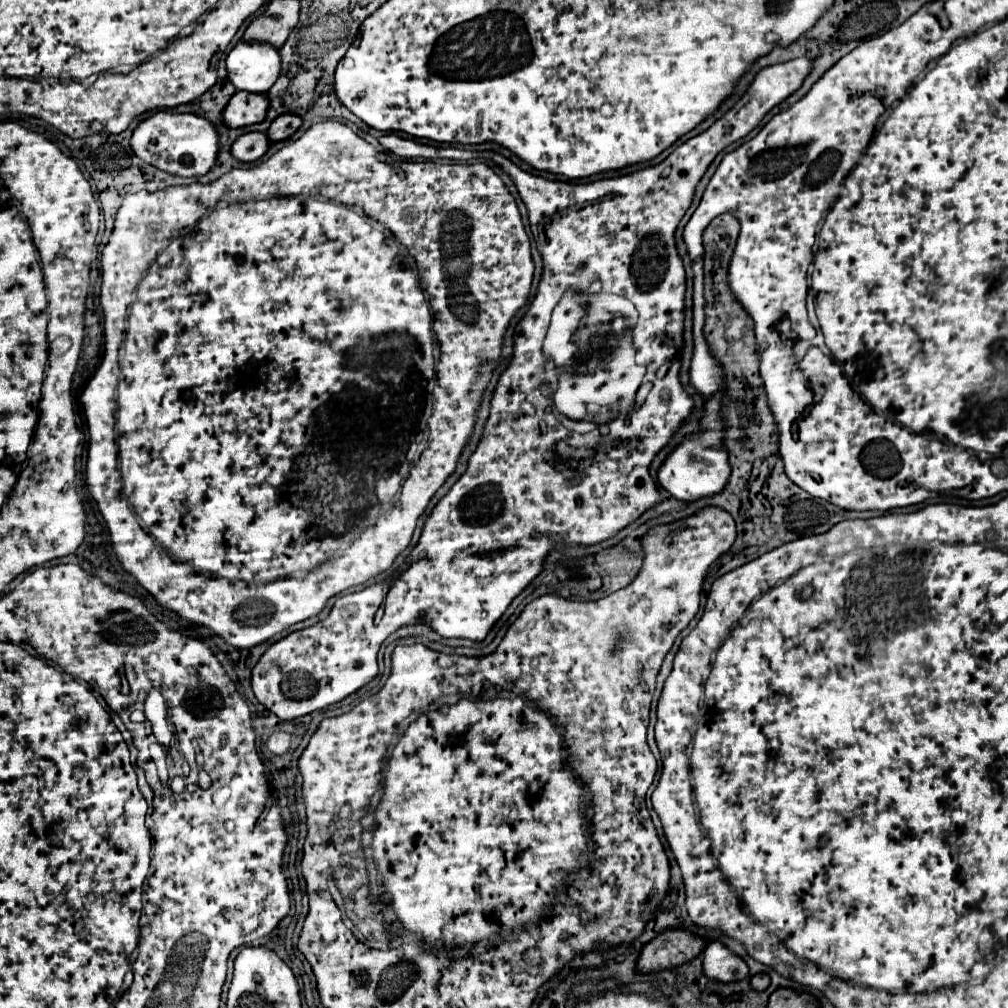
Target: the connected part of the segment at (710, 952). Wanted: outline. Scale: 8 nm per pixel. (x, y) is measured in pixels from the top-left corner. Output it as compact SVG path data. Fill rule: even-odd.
M709 943L703 951L703 975L719 983L735 983L743 981L749 975L749 969L743 959L721 943Z

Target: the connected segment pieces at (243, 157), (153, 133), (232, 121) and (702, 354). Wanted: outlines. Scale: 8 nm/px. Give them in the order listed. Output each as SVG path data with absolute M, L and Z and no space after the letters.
M245 133L231 145L231 155L241 163L253 163L265 155L269 149L269 139L265 133Z
M157 111L143 119L131 135L133 153L157 169L179 177L201 177L213 165L217 157L217 131L215 127L193 113L169 113Z
M237 91L223 111L223 123L229 129L261 123L265 119L267 107L269 101L265 99L265 95L249 95L247 91Z
M693 343L689 383L695 387L695 391L703 399L707 399L715 391L719 391L719 387L723 383L721 367L717 367L717 361L709 355L709 349L705 347L705 343Z

